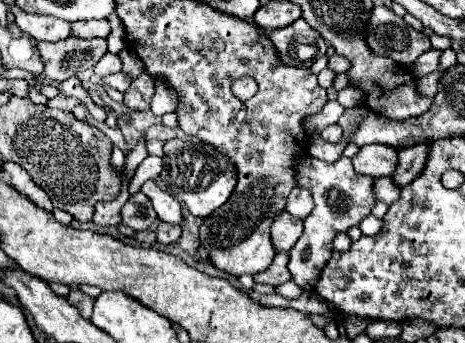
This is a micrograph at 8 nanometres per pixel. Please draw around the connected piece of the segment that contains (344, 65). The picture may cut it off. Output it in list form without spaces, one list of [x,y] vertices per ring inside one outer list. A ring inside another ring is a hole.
[[[332,54],[330,62],[328,62],[328,68],[332,68],[334,72],[348,72],[350,70],[350,60],[340,56],[340,54]]]

